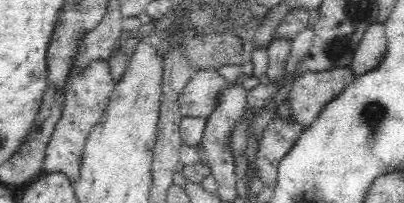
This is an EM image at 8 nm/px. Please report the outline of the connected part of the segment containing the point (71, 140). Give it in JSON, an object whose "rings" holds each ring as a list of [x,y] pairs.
{"rings":[[[108,59],[92,61],[83,72],[70,76],[61,117],[58,119],[44,151],[42,173],[64,173],[72,183],[79,179],[79,168],[85,142],[91,130],[104,116],[114,88],[115,84],[111,78]]]}

